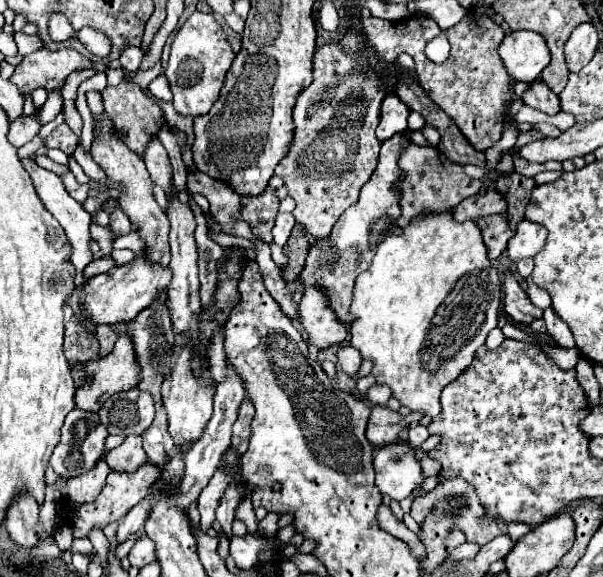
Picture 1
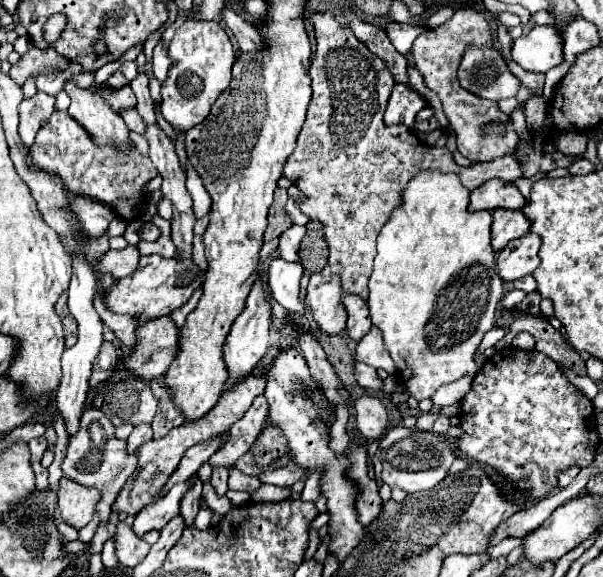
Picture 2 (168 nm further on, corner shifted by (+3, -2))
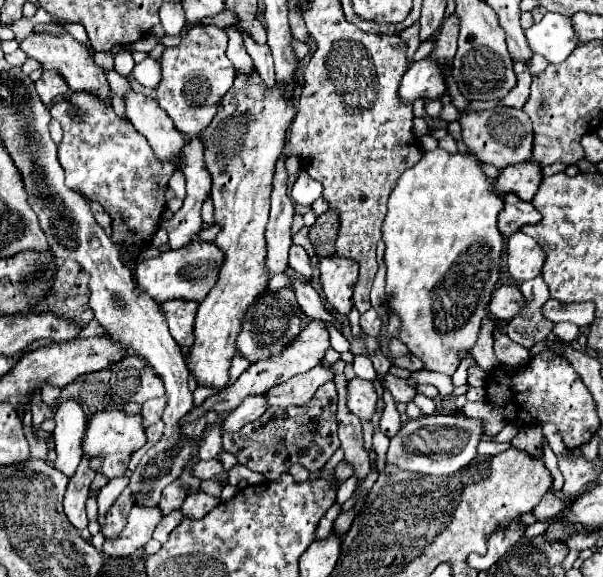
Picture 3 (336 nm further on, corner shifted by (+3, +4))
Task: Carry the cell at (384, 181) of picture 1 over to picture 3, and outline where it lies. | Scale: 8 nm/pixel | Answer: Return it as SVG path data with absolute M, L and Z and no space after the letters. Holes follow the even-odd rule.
M370 308L368 312L360 314L360 326L362 326L362 332L364 332L364 334L378 336L382 322L380 322L380 316L376 314L376 310L372 310L372 308Z

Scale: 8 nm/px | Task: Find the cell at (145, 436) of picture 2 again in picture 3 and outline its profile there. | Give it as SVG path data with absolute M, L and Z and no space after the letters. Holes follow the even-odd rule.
M166 396L156 398L156 400L148 400L148 402L142 406L142 426L148 428L148 426L156 424L156 422L162 418L164 406L166 406Z

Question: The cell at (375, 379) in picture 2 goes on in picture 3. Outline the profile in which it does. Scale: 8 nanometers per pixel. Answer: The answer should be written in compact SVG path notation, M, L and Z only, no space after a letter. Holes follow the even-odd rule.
M386 374L386 376L382 378L382 384L384 384L386 390L392 392L392 396L394 396L396 402L410 402L410 400L414 398L414 394L416 394L416 390L414 390L406 380L396 378L396 376L392 376L392 374Z

